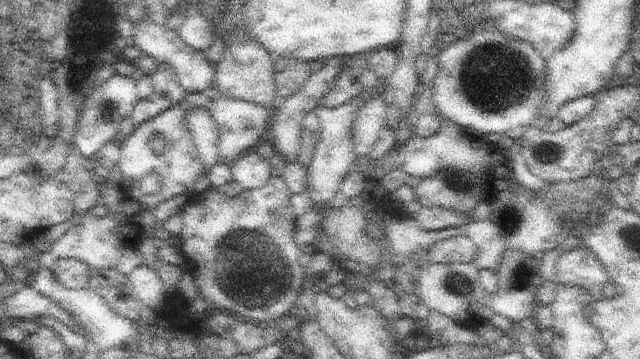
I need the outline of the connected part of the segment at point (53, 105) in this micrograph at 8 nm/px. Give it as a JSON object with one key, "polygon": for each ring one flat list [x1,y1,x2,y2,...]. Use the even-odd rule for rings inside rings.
{"polygon":[[44,77,40,86,40,97,37,103,40,109,40,119,46,136,58,135,58,119,60,119,60,95,54,83,54,78]]}

